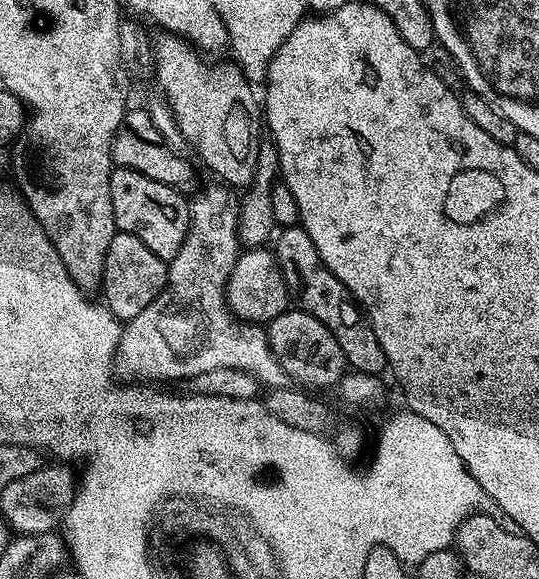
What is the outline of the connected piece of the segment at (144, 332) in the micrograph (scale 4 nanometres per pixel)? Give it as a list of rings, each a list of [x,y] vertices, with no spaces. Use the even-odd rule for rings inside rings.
[[[218,181],[210,182],[214,183],[208,184],[195,199],[191,198],[189,200],[190,224],[188,225],[188,233],[184,237],[184,245],[180,245],[180,253],[176,253],[176,257],[169,260],[168,270],[166,272],[166,288],[158,294],[156,301],[152,301],[152,305],[148,305],[148,309],[136,313],[136,317],[129,319],[125,326],[123,326],[118,347],[114,350],[114,358],[112,360],[113,374],[122,381],[137,381],[142,385],[154,385],[159,382],[157,379],[175,379],[175,381],[181,381],[183,379],[196,377],[196,373],[209,373],[211,369],[240,369],[244,373],[256,377],[258,383],[263,388],[289,387],[292,383],[291,377],[284,367],[280,365],[280,361],[274,356],[274,351],[270,348],[270,337],[267,328],[256,323],[242,322],[241,319],[238,319],[230,312],[230,307],[226,303],[226,282],[240,254],[238,239],[239,200],[236,198],[235,192],[231,190],[229,186],[223,185]]]

